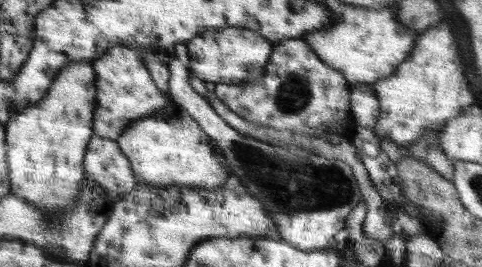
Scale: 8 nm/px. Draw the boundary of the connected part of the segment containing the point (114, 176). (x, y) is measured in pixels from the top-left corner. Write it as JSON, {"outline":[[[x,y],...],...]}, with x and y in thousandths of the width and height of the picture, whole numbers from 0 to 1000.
{"outline":[[[199,502],[185,532],[185,562],[176,577],[176,667],[203,689],[226,749],[243,753],[255,730],[268,727],[286,697],[270,596],[253,569],[245,528]]]}

